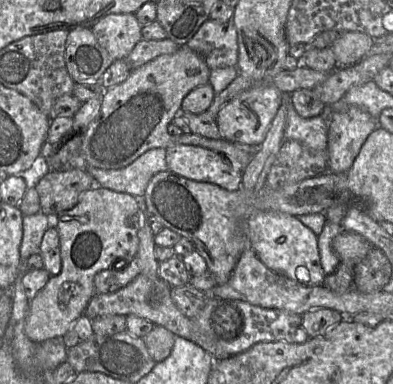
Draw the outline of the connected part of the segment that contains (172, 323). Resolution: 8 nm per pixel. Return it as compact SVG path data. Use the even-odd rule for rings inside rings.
M139 274L126 286L110 293L94 294L89 301L84 315L92 321L95 318L106 315L134 314L151 321L154 325L160 325L171 331L175 336L181 336L200 346L208 352L214 361L220 361L231 357L226 354L221 347L208 335L200 331L193 319L183 315L172 300L171 287L160 277L150 278L144 274Z

